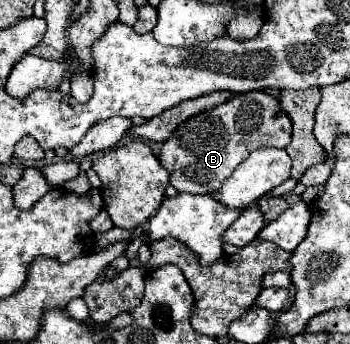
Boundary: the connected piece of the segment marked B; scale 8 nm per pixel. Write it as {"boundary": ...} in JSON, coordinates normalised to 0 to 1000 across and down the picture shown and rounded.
{"boundary":[[[757,267],[671,273],[660,291],[569,326],[511,360],[494,390],[460,419],[454,471],[489,506],[489,535],[511,558],[609,564],[631,552],[637,529],[666,494],[717,448],[723,424],[814,430],[831,407],[831,355],[803,320],[797,291]]]}

